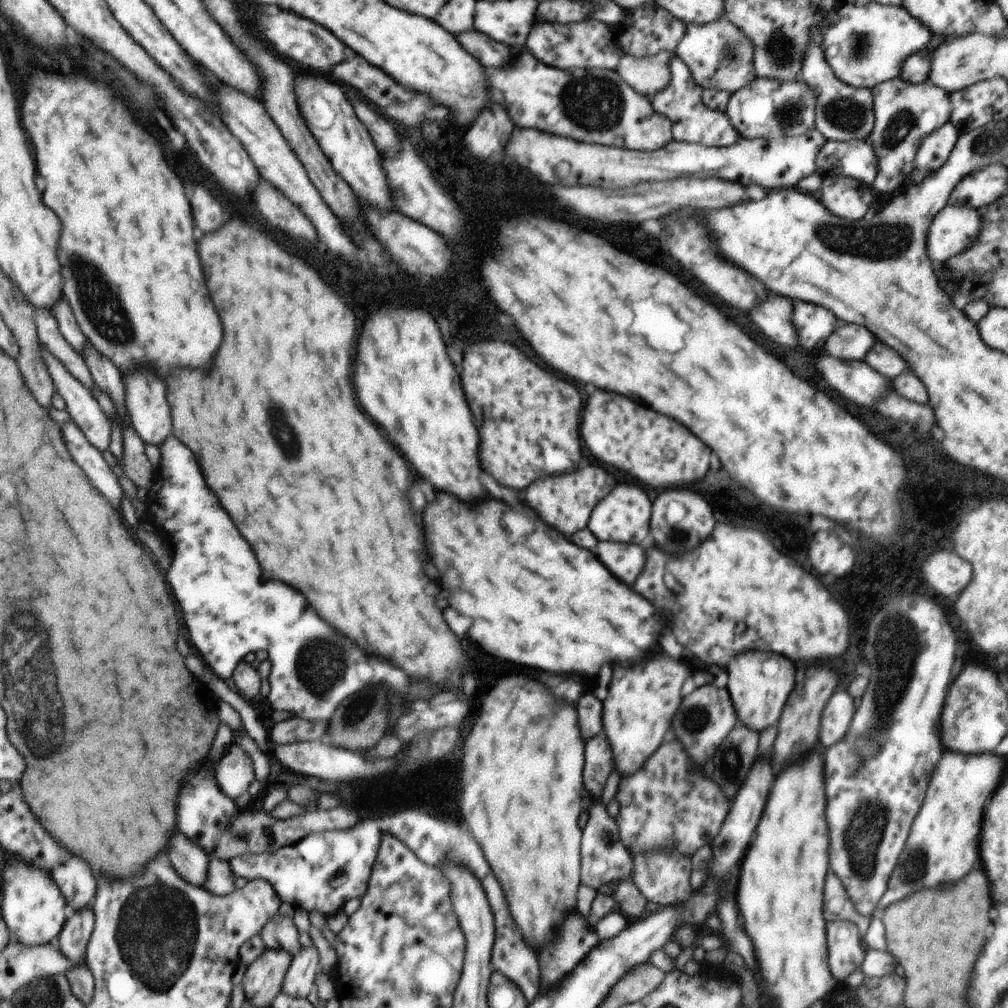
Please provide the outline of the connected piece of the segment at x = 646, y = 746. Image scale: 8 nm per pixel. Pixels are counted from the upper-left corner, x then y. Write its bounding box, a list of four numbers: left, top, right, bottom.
[601,656,687,780]

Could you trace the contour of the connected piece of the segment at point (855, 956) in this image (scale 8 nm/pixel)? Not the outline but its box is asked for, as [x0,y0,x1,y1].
[827,920,864,984]

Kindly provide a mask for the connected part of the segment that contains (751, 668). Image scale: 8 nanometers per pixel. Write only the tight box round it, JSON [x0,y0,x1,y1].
[727,652,793,732]

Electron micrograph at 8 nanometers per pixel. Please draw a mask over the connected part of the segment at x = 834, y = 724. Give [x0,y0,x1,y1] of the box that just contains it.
[823,692,853,746]

